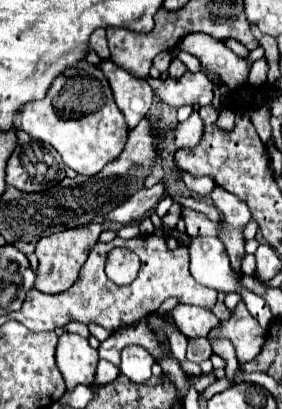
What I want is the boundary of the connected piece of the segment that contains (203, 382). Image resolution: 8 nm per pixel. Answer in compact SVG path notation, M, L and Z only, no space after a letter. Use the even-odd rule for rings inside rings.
M201 373L201 375L197 375L197 377L191 377L187 383L189 383L189 387L193 385L197 391L203 391L203 389L209 387L213 381L215 381L215 375L213 375L213 373L209 373L209 375Z

